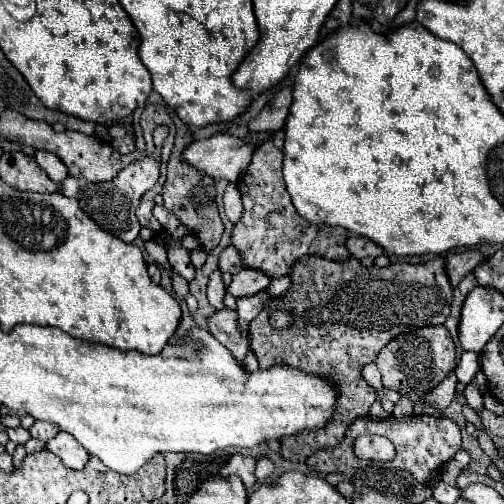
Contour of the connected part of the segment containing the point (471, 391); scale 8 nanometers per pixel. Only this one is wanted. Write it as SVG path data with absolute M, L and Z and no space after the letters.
M474 381L466 385L464 395L466 395L466 403L468 403L476 413L478 413L480 409L484 409L484 407L482 407L482 393L480 393L480 389L478 389L478 385L476 385Z

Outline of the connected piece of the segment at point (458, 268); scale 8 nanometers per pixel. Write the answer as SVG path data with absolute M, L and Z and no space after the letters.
M474 249L446 255L446 271L448 271L448 277L450 277L452 287L456 287L482 261L484 261L484 255L480 251L474 251Z

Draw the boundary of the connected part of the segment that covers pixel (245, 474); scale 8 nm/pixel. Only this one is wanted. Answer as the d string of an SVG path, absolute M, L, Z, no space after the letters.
M234 455L230 457L230 461L220 469L220 475L222 477L228 477L228 475L238 475L244 483L244 487L250 491L256 483L256 477L254 477L254 465L256 465L256 459L254 457L246 457L246 455Z

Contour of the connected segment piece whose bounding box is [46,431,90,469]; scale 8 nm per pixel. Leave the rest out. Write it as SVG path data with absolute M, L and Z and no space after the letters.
M58 433L56 437L52 437L48 443L46 443L46 449L56 453L62 463L70 469L84 469L84 465L88 463L90 455L86 449L82 449L82 445L70 435L70 433Z

